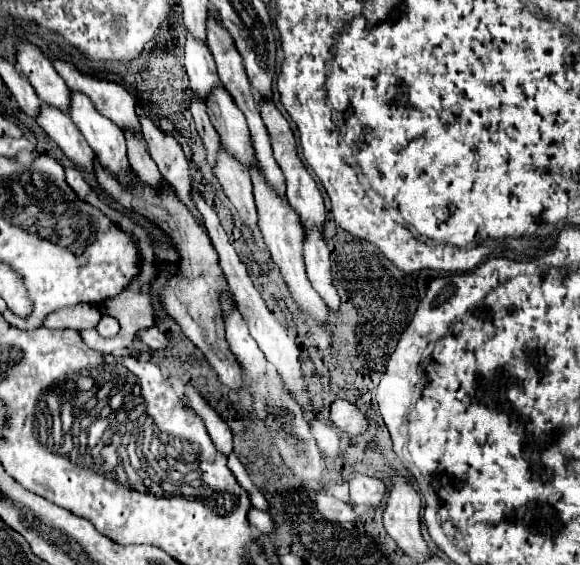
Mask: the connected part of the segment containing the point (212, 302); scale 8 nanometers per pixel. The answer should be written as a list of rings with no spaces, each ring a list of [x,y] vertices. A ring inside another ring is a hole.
[[[97,162],[97,180],[111,200],[119,202],[129,212],[141,214],[145,220],[149,220],[169,236],[173,248],[179,252],[177,274],[167,278],[165,286],[157,294],[157,300],[161,308],[167,312],[167,316],[179,324],[181,332],[205,354],[207,362],[213,366],[219,380],[231,390],[239,388],[241,372],[229,350],[229,344],[225,342],[221,306],[219,306],[219,296],[221,290],[227,288],[227,282],[225,276],[221,274],[221,268],[217,266],[217,252],[213,250],[207,232],[201,226],[197,226],[197,220],[189,214],[185,206],[181,206],[171,186],[169,190],[165,190],[165,194],[153,194],[149,186],[145,186],[139,178],[135,178],[135,190],[127,192],[121,188],[121,184],[117,184],[117,180],[109,172],[101,168],[99,162]],[[143,192],[145,192],[145,206],[143,206]]]

